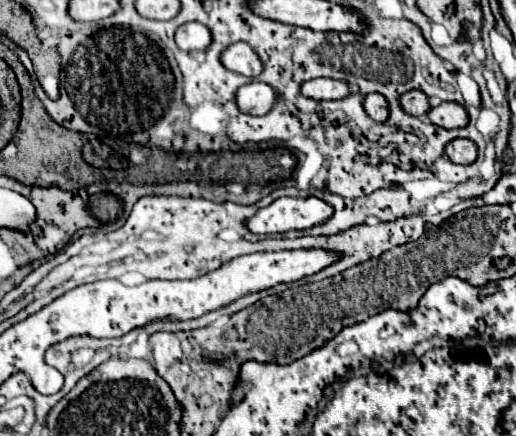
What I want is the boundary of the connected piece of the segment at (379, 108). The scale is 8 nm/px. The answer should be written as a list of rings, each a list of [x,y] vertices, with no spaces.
[[[381,93],[367,95],[363,105],[365,105],[365,111],[367,111],[369,117],[373,117],[375,121],[381,121],[381,123],[387,121],[387,117],[389,117],[389,103],[387,103],[387,99]]]

